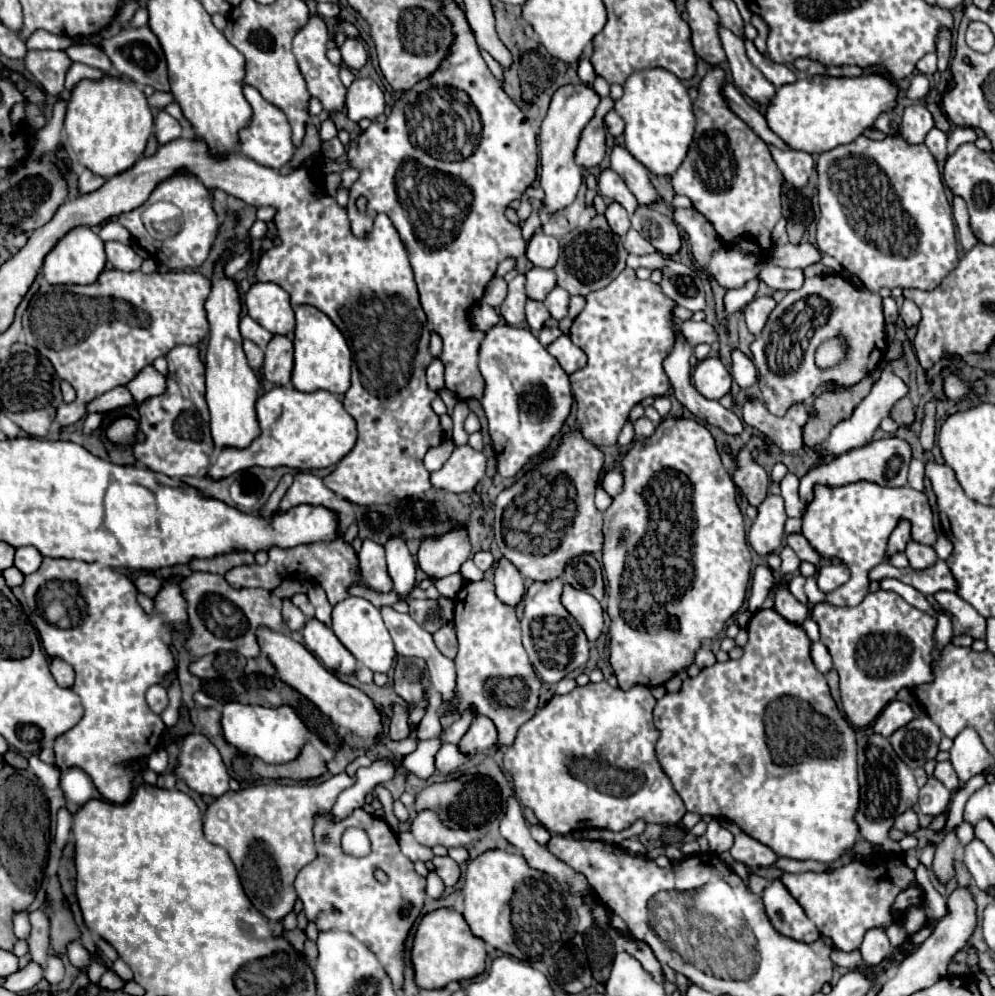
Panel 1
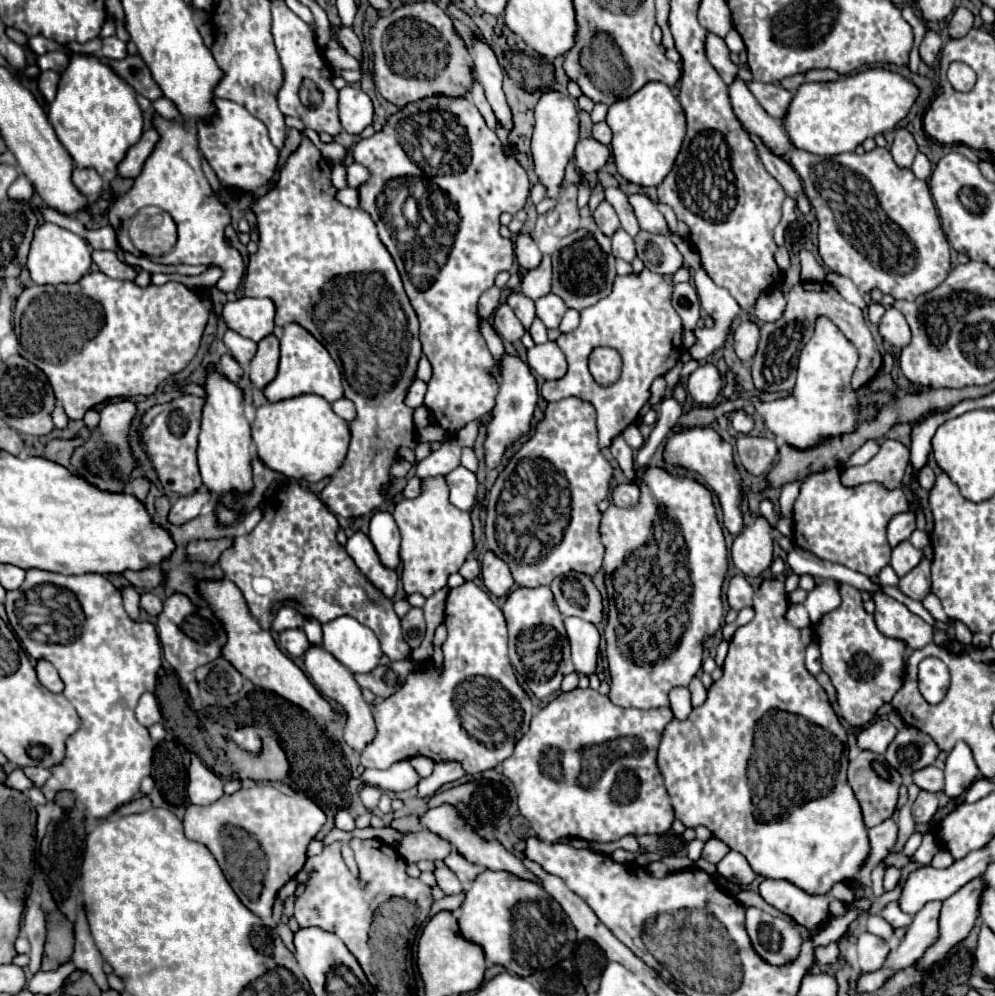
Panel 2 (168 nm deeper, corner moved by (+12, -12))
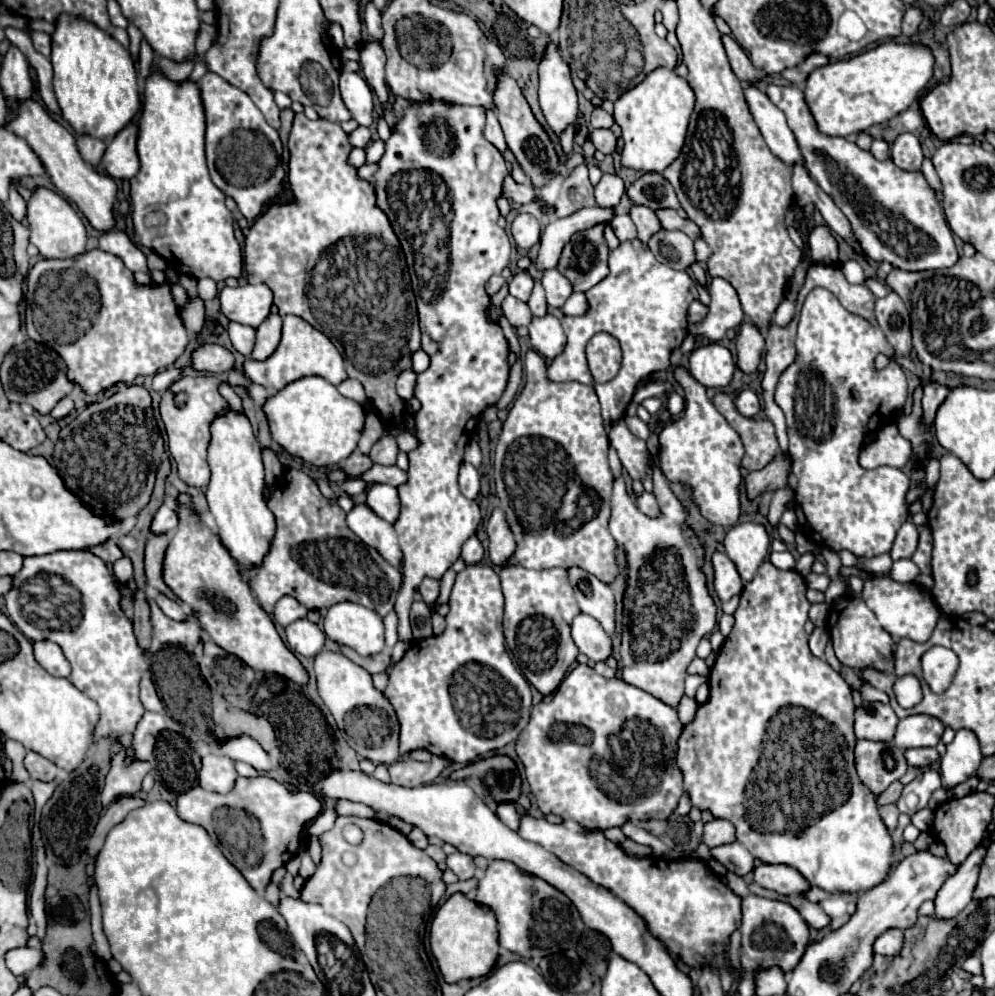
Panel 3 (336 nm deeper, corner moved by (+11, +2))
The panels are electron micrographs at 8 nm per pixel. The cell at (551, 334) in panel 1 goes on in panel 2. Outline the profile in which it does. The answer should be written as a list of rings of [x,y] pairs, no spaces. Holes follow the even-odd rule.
[[[535,317],[535,321],[531,323],[529,333],[531,333],[531,337],[533,337],[535,343],[545,343],[547,341],[547,327],[543,325],[543,321],[539,317]]]

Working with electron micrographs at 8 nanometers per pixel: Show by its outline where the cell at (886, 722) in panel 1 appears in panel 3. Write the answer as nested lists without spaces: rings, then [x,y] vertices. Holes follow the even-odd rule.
[[[864,701],[856,709],[856,721],[854,721],[856,739],[890,743],[896,731],[896,723],[898,717],[890,705],[878,701]]]

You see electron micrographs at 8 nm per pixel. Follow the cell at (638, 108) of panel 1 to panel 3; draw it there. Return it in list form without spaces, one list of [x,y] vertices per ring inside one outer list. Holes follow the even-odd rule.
[[[666,67],[654,69],[642,83],[628,89],[614,103],[614,121],[622,129],[622,165],[642,173],[662,173],[680,153],[694,109],[694,91],[688,81]]]

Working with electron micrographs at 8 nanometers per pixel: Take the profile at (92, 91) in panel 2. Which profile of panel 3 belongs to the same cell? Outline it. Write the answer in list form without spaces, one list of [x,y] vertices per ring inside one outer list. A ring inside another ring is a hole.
[[[62,15],[52,35],[50,61],[54,65],[54,91],[62,119],[76,131],[76,135],[90,135],[102,141],[112,139],[138,113],[140,93],[134,61],[106,31],[82,21],[80,17]]]

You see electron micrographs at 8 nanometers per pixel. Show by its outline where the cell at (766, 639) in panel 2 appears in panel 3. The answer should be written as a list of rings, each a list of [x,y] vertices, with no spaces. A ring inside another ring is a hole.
[[[764,561],[754,579],[744,585],[740,605],[734,613],[736,623],[726,637],[714,667],[710,669],[710,699],[700,705],[696,717],[684,725],[678,739],[676,765],[682,771],[684,793],[690,795],[692,807],[710,811],[714,819],[730,821],[736,827],[738,843],[742,843],[752,857],[762,863],[790,865],[798,869],[810,885],[816,885],[828,893],[864,893],[886,879],[892,861],[892,839],[886,825],[882,825],[882,819],[878,817],[878,805],[870,789],[862,783],[852,785],[852,773],[856,773],[852,689],[828,663],[810,653],[808,633],[804,631],[808,609],[810,601],[806,599],[804,577],[796,571],[782,571],[770,561]],[[778,705],[782,707],[778,709]],[[794,705],[814,709],[814,713],[826,717],[834,729],[842,729],[842,737],[850,738],[844,738],[844,741],[842,737],[804,737],[806,719],[808,715],[814,715],[804,707]],[[774,709],[778,709],[776,715],[772,715],[766,723],[766,717],[770,717]],[[762,725],[766,725],[764,739]],[[758,745],[762,745],[760,759]],[[754,761],[758,761],[756,767]],[[746,821],[750,825],[746,825]],[[794,829],[804,831],[798,833],[800,837],[796,833],[786,833]]]

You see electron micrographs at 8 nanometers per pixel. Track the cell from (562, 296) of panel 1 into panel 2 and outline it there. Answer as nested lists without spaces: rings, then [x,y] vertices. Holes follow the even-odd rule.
[[[549,293],[549,295],[543,295],[541,299],[535,301],[535,309],[537,309],[537,317],[545,323],[547,329],[553,329],[553,327],[559,327],[565,311],[567,311],[567,305],[563,303],[561,297]]]

